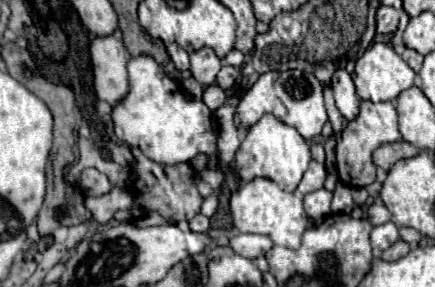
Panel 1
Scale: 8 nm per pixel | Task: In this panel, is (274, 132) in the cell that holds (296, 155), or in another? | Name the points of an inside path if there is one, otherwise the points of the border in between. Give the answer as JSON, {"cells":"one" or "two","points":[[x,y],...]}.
{"cells":"one","points":[[288,136]]}

